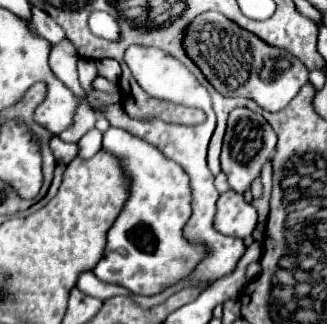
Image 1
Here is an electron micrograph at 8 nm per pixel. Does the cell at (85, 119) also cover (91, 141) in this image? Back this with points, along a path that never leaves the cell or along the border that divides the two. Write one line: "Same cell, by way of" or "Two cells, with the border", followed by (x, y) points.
Two cells, with the border (78, 143), (81, 140), (81, 137), (83, 137), (83, 135), (85, 135), (85, 133), (87, 133), (89, 129), (92, 129), (95, 126)

